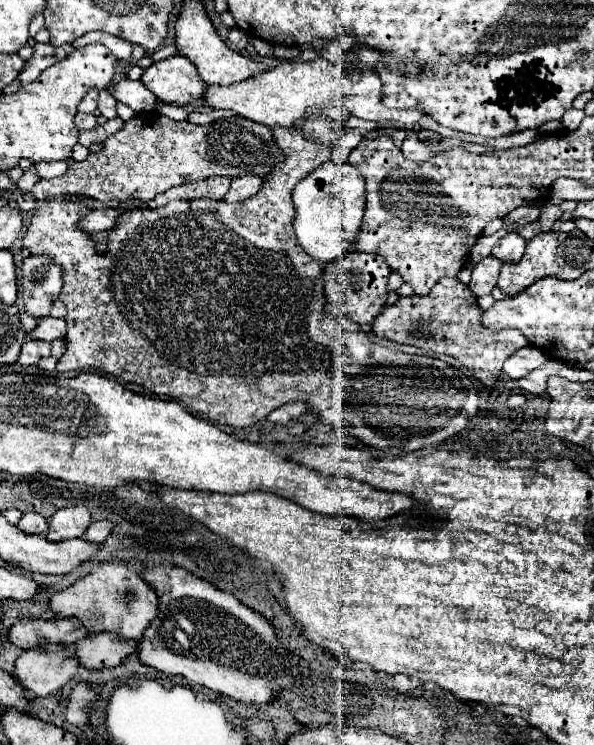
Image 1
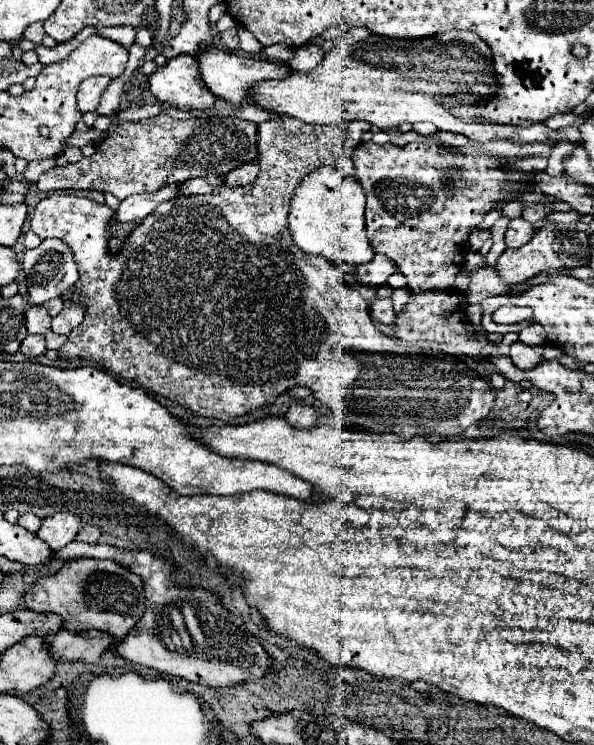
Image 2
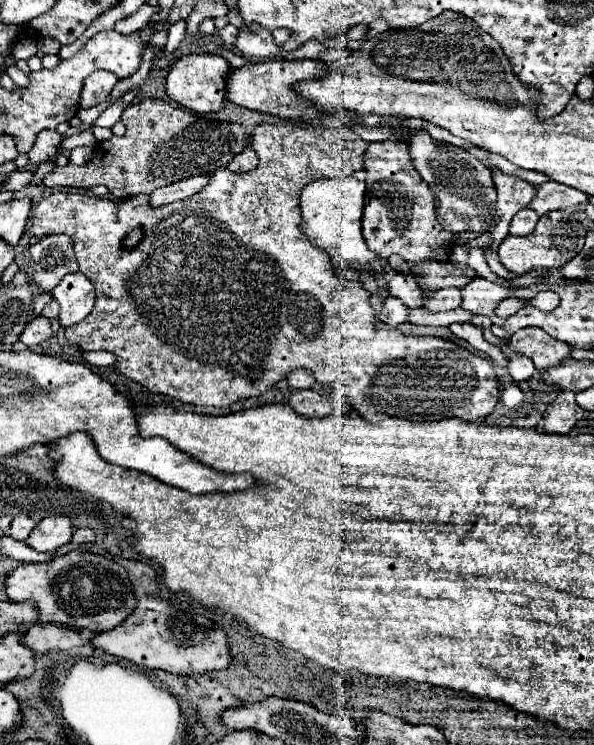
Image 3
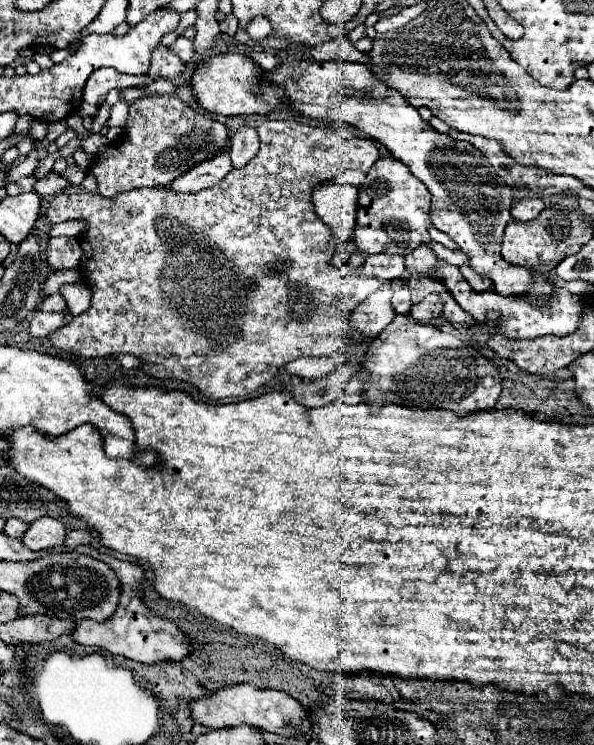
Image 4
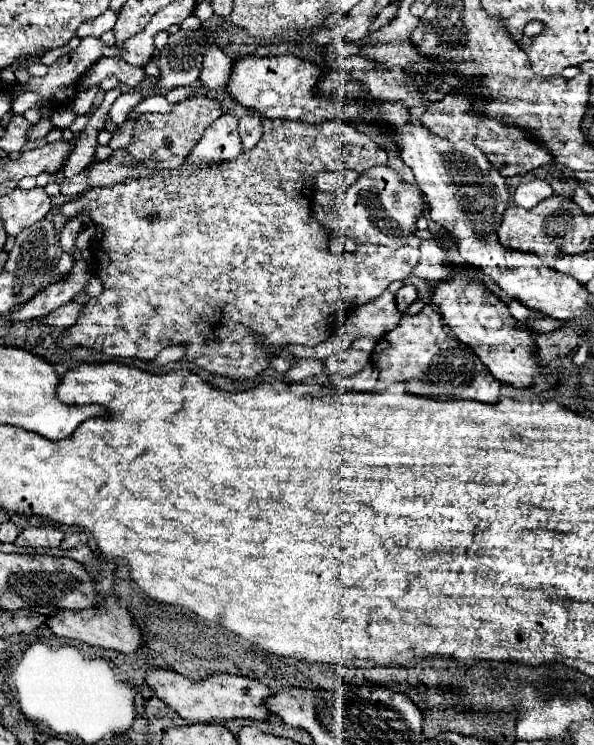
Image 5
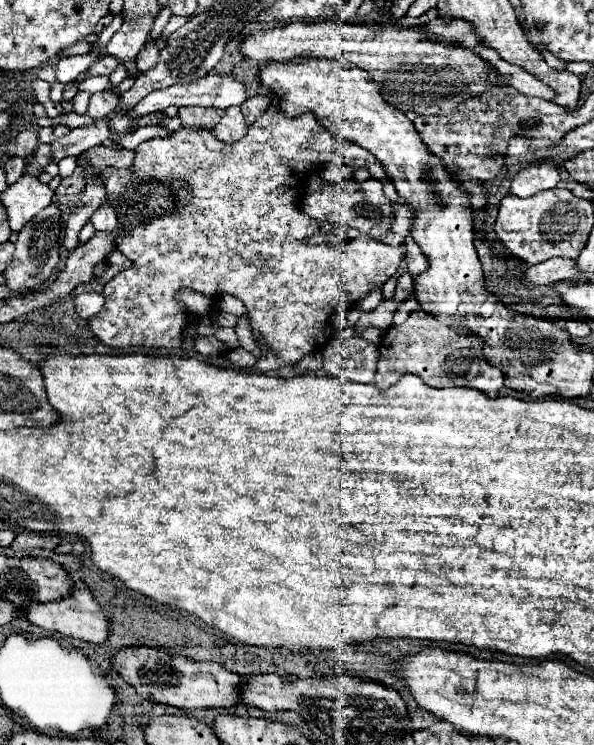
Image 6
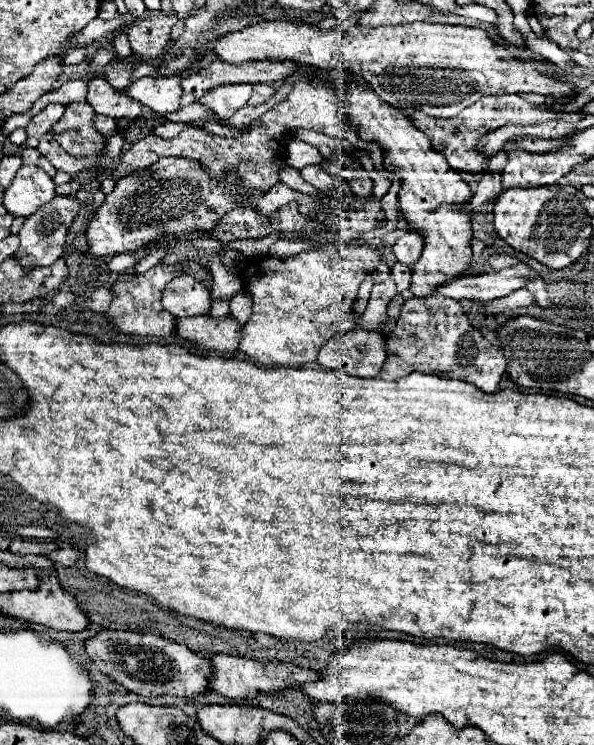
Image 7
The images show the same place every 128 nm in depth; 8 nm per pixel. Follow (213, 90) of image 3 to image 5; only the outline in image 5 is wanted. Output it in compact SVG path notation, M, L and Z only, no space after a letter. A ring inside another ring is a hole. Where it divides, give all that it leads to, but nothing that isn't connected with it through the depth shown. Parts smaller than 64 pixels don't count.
M246 56L232 62L232 82L230 82L232 100L264 118L310 120L310 124L316 124L342 116L362 122L364 112L360 112L360 104L342 106L336 104L336 100L320 100L320 96L312 96L312 80L316 80L320 72L324 70L296 56L274 56L274 58Z

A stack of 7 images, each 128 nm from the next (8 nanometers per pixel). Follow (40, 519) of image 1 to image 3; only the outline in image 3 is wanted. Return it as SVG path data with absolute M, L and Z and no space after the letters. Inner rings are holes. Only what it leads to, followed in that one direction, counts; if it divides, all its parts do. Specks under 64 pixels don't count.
M18 514L14 520L12 520L12 526L10 526L10 536L14 540L26 540L30 536L30 532L34 530L36 522L30 518L30 516L24 516L24 514Z

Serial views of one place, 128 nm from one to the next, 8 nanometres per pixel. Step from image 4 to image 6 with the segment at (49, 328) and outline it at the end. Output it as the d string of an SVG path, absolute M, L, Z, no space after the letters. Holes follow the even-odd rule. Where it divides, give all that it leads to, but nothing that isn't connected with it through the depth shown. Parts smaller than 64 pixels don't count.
M96 292L78 294L78 296L74 296L74 306L76 306L76 314L80 318L90 318L96 312L100 312L100 308L104 306L104 296L96 294Z

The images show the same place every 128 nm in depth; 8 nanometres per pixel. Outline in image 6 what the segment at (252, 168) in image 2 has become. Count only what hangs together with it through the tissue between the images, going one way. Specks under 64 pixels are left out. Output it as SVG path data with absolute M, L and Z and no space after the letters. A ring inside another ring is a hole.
M260 94L260 96L254 96L254 98L248 98L244 104L242 104L242 114L244 114L244 120L248 124L248 128L264 114L264 110L268 108L270 100L266 94Z

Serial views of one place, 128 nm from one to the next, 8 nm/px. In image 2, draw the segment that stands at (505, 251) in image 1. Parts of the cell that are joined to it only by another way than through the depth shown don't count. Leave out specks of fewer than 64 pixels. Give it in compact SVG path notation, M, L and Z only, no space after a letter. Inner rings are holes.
M514 218L508 224L508 230L504 234L506 248L520 248L532 238L532 224L524 218Z

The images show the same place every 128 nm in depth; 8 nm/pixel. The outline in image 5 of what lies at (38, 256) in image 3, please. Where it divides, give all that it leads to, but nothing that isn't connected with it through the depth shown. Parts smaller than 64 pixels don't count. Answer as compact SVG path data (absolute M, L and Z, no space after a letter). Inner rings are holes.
M80 216L80 222L76 220L70 220L64 228L62 228L62 234L60 234L60 248L64 252L70 252L74 256L74 260L80 260L82 258L82 252L76 248L76 236L78 232L82 230L82 224L88 222L88 216Z

